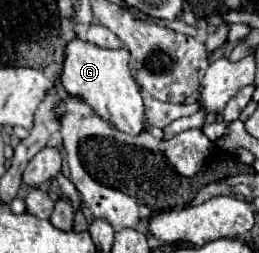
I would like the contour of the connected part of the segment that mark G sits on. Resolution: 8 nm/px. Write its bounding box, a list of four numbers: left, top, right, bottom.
[60,37,144,137]

